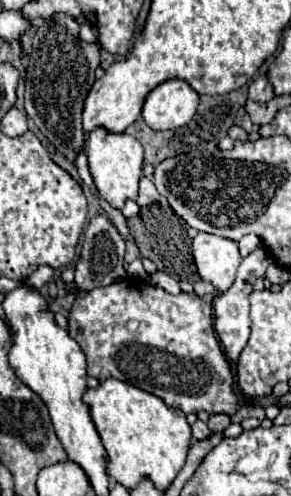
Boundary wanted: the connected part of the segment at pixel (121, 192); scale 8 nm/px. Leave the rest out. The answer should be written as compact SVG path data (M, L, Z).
M99 126L89 132L85 148L87 148L87 158L89 158L89 172L95 180L99 194L115 208L121 208L123 202L129 198L135 200L137 184L139 184L139 178L143 176L143 170L141 170L143 146L141 146L141 142L127 132L115 134L115 132L109 132Z

